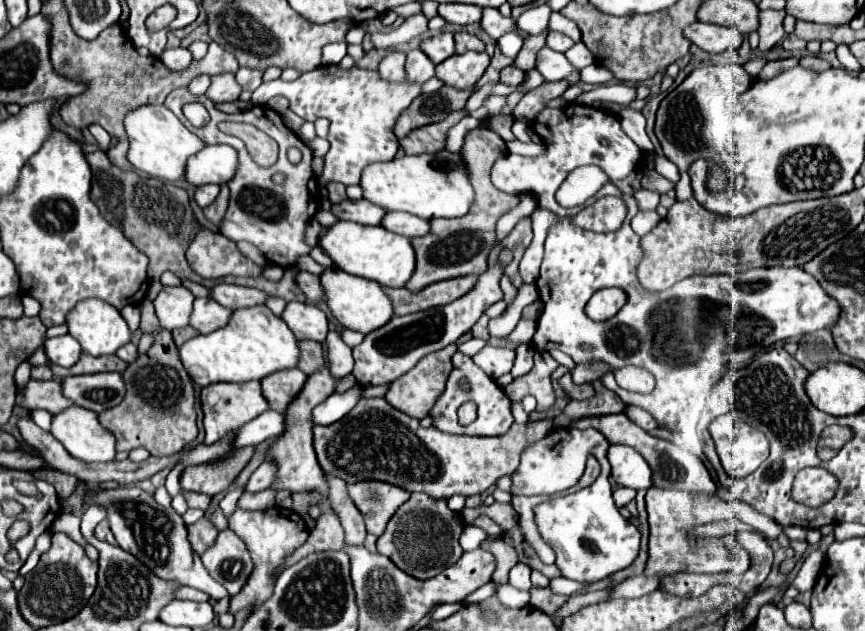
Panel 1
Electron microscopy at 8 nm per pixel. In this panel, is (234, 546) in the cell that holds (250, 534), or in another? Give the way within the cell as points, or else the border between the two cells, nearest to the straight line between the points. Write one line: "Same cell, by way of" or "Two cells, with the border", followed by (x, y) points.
Two cells, with the border (229, 528), (244, 541), (246, 549), (250, 552), (250, 557), (252, 558), (253, 569), (250, 577), (248, 577), (248, 581), (243, 585)

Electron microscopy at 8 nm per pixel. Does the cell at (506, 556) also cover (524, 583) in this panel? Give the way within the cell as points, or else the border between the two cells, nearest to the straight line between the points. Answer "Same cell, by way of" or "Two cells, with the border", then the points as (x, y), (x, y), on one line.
Two cells, with the border (509, 583), (510, 571), (519, 562)

